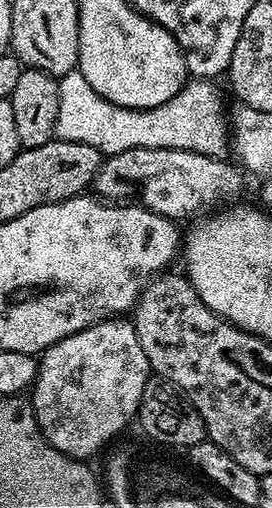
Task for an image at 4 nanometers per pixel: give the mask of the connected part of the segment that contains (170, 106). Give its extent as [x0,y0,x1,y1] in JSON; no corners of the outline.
[55,72,231,158]

